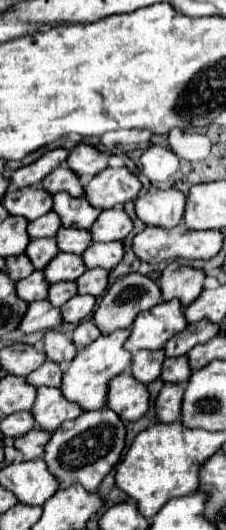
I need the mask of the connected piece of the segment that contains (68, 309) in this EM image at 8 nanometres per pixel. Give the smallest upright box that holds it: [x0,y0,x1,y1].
[61,295,95,323]

